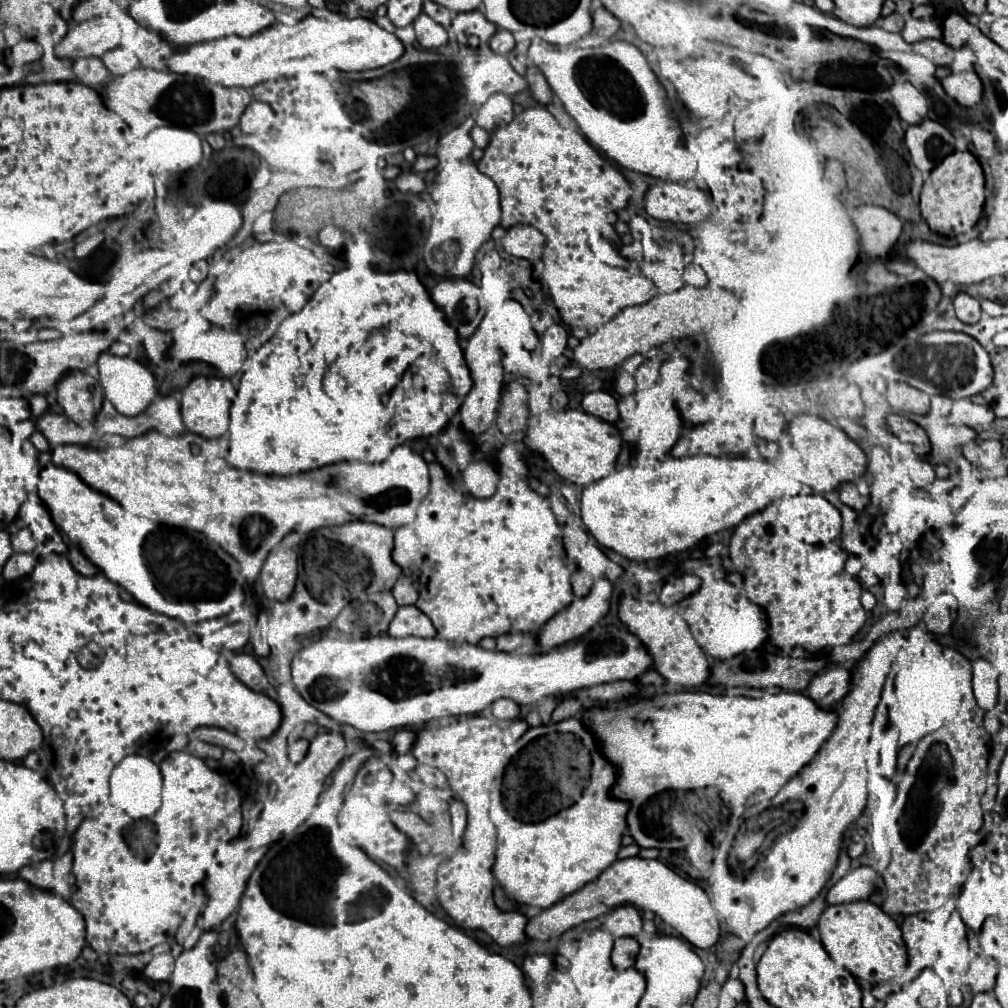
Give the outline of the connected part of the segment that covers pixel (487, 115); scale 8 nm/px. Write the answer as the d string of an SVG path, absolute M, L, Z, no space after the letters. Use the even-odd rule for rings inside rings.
M492 94L476 112L476 124L492 132L498 126L512 122L514 118L514 104L506 94Z

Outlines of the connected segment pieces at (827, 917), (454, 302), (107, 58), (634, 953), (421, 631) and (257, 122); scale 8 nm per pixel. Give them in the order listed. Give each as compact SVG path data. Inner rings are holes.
M856 900L856 902L826 906L824 912L820 914L816 926L820 932L820 942L826 948L826 952L832 956L832 960L838 966L844 966L854 976L864 978L870 984L880 984L880 982L896 980L902 974L904 964L906 964L906 948L902 944L902 932L898 928L898 924L870 900Z
M444 280L432 288L430 296L460 340L466 340L476 332L484 318L484 310L478 302L480 292L472 282Z
M114 48L114 50L108 50L102 58L102 64L106 66L108 74L110 76L116 76L116 74L126 74L128 70L134 70L138 66L138 58L124 50L124 48Z
M620 936L616 938L616 946L612 952L612 962L616 964L616 968L624 970L636 964L640 952L640 940L636 936Z
M400 606L392 618L388 632L392 636L434 636L436 630L428 616L424 616L416 606Z
M252 100L252 102L246 106L246 110L242 112L238 126L240 126L240 130L242 130L244 134L254 134L260 126L264 126L264 122L270 118L270 114L272 114L272 108L270 108L268 104Z

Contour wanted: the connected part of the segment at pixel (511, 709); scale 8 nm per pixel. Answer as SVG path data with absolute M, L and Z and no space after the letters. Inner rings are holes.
M496 700L490 706L490 712L496 718L514 718L514 716L518 716L518 704L514 704L512 700Z

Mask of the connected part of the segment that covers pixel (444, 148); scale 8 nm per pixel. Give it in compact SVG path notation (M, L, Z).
M466 120L460 128L450 130L448 134L444 134L438 142L438 158L444 160L464 160L470 156L472 150L472 140L468 136L470 128L474 126L474 120Z

